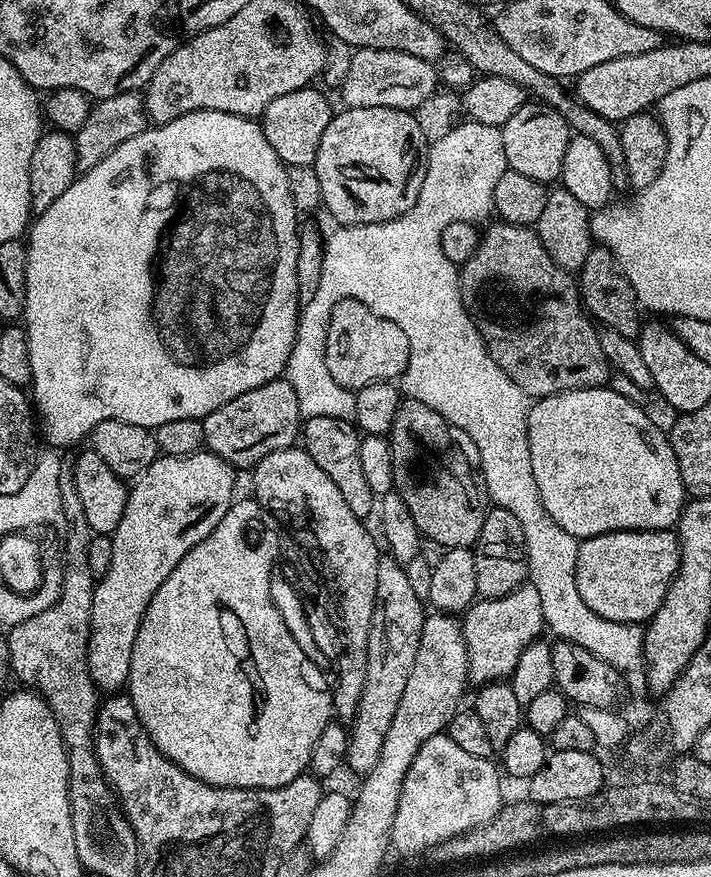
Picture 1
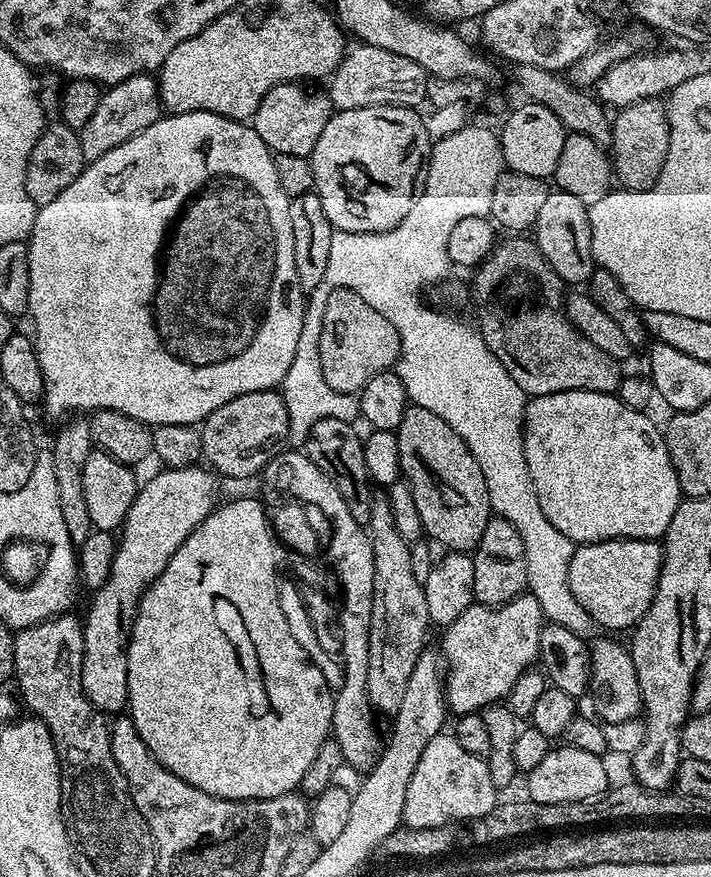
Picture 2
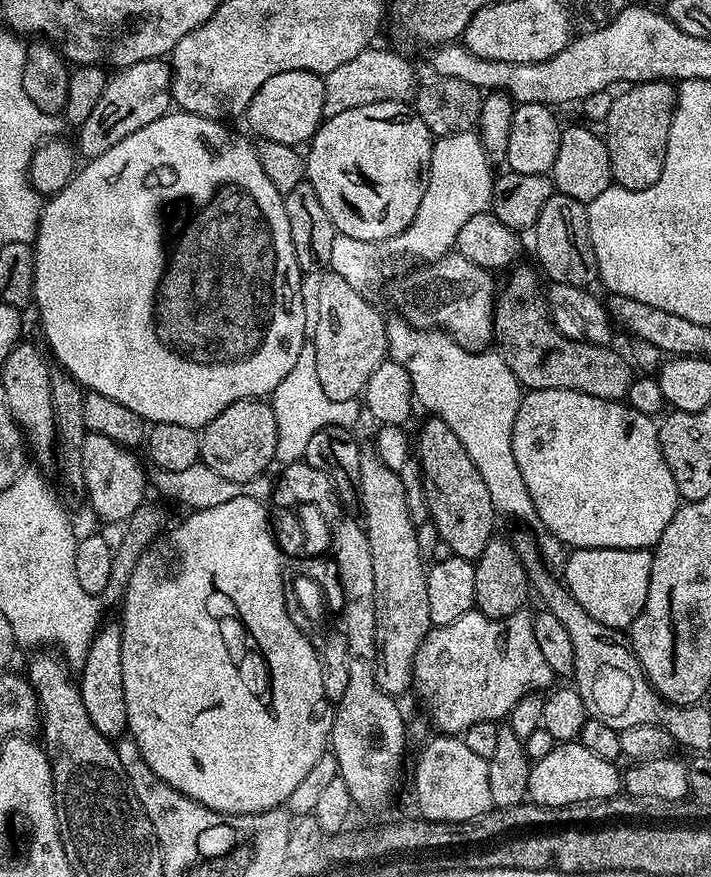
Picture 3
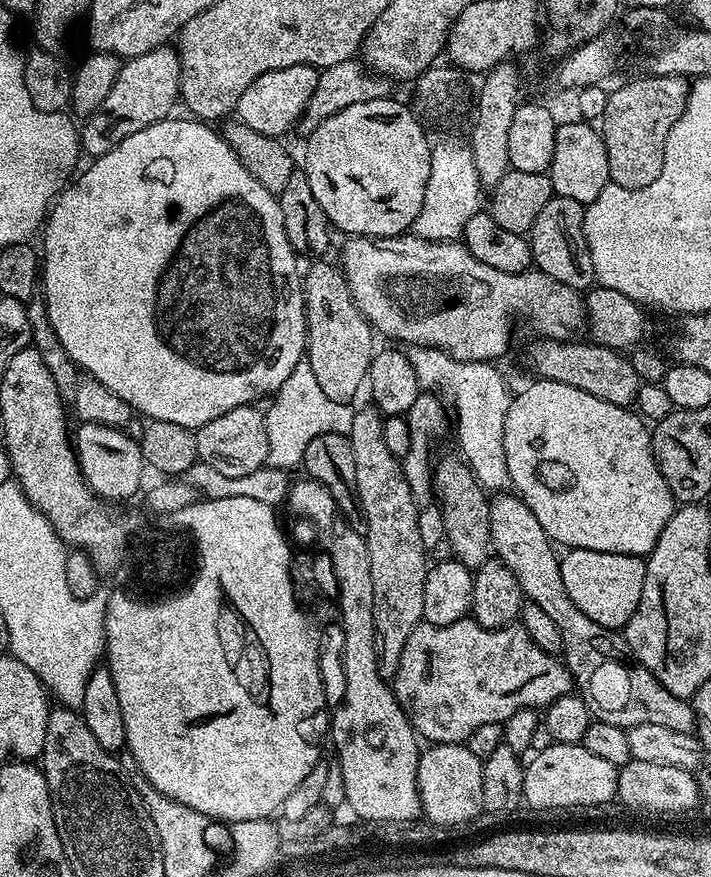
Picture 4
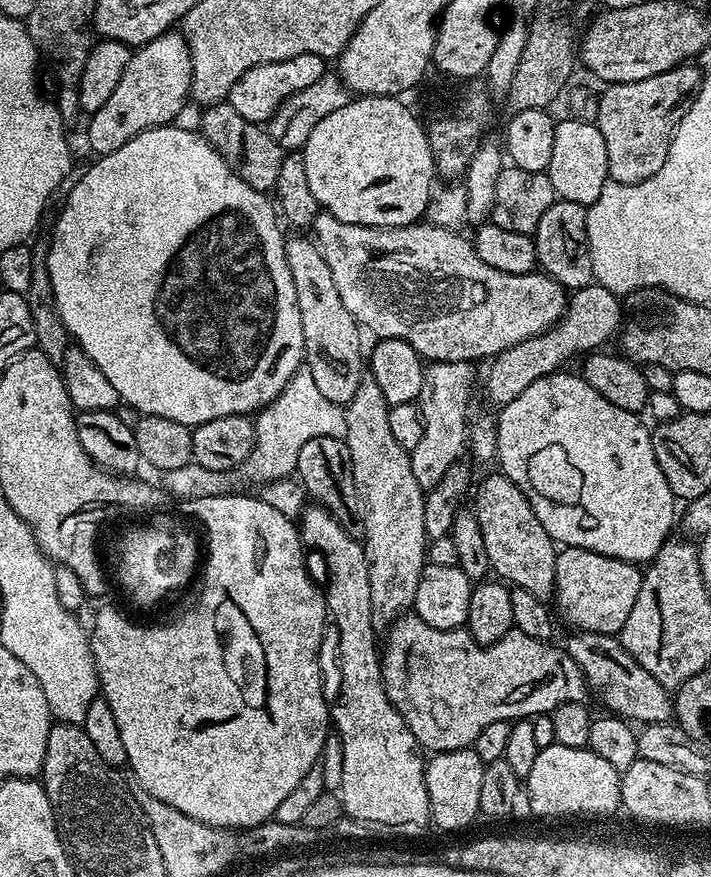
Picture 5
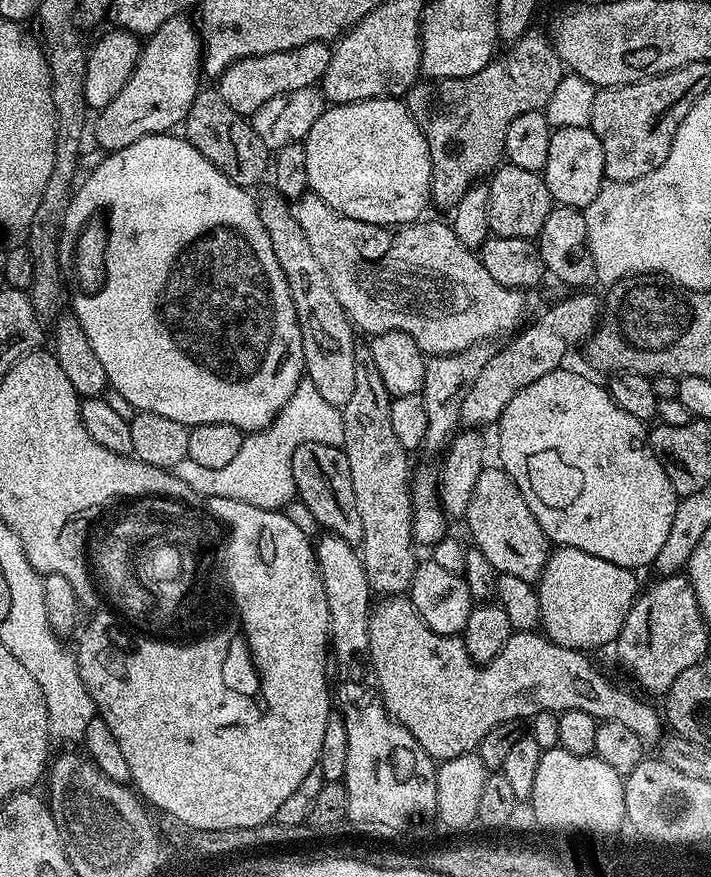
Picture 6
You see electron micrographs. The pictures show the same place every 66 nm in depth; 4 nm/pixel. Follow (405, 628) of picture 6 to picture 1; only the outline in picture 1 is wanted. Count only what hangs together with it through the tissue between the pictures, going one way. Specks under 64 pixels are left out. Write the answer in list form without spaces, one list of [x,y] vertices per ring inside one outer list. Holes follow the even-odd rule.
[[[525,582],[502,598],[477,599],[476,603],[463,613],[462,627],[464,645],[468,651],[469,681],[476,686],[503,681],[518,665],[518,658],[526,646],[530,646],[532,641],[545,631],[542,598],[538,598],[538,590],[534,590],[531,582]]]

